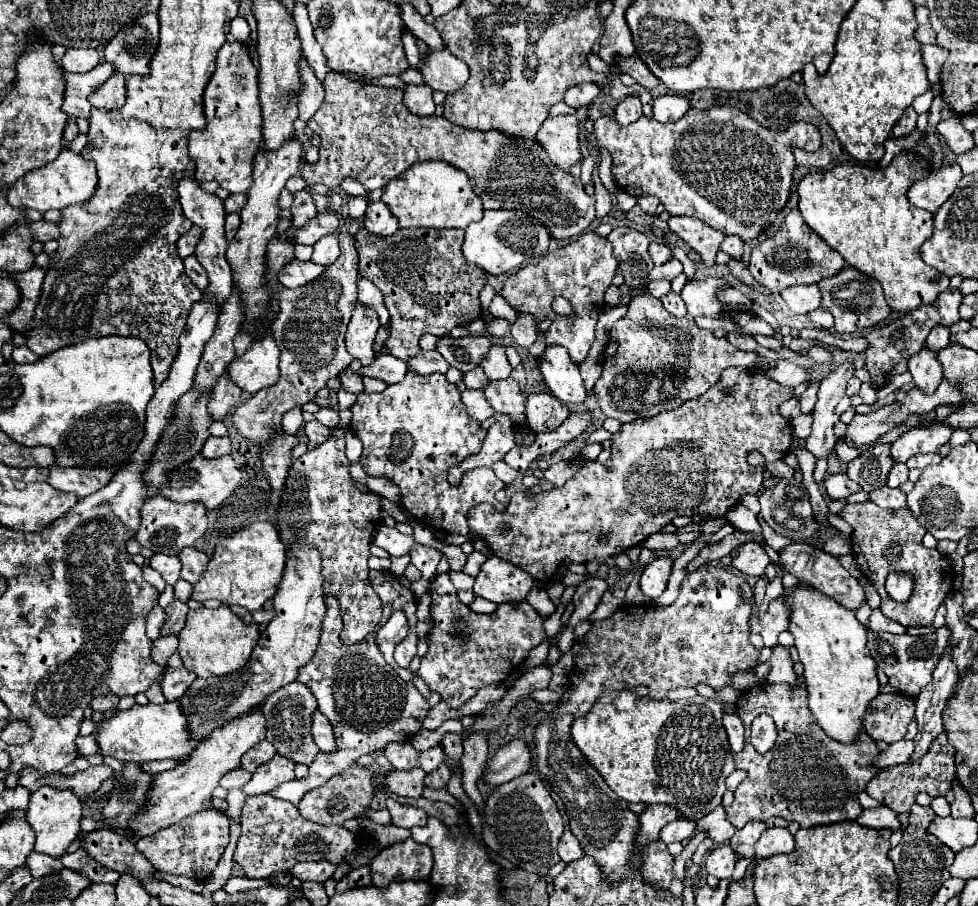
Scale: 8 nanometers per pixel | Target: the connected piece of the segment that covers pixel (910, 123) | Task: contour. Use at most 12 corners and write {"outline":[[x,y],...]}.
{"outline":[[912,106],[896,122],[892,136],[910,134],[916,128],[918,114]]}

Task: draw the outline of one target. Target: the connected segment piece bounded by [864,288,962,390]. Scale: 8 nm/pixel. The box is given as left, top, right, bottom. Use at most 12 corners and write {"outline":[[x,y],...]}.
{"outline":[[946,288],[934,304],[868,332],[872,388],[906,372],[934,326],[952,326],[962,294]]}

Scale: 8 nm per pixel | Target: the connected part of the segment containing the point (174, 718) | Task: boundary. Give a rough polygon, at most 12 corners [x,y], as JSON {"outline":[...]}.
{"outline":[[176,702],[134,704],[100,724],[120,762],[186,758],[196,742]]}

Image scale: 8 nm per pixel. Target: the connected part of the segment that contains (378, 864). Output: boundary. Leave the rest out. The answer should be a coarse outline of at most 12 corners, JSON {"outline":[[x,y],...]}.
{"outline":[[412,838],[370,864],[372,886],[428,880],[432,850]]}

